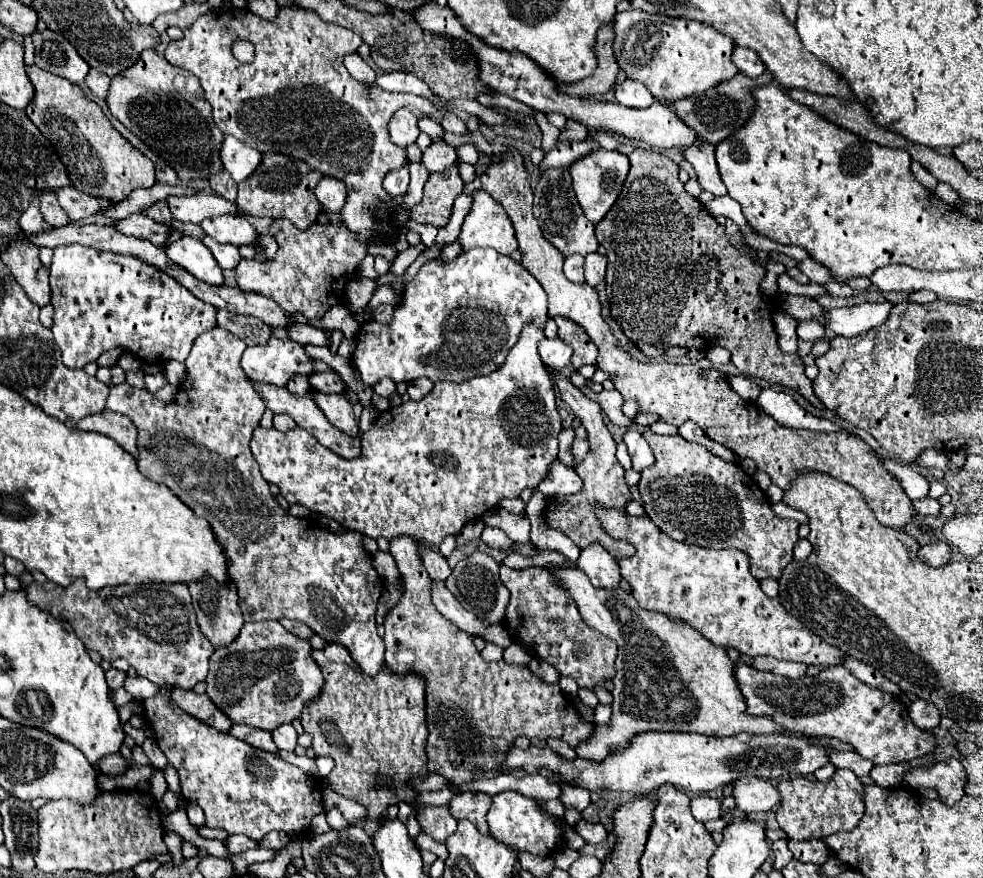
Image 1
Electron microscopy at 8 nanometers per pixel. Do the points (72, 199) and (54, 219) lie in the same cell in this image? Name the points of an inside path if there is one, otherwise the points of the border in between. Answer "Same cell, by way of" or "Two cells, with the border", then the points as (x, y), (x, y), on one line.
Two cells, with the border (52, 190), (55, 193), (55, 196), (58, 198), (59, 204), (63, 207), (63, 210), (67, 212), (69, 218), (72, 221)

